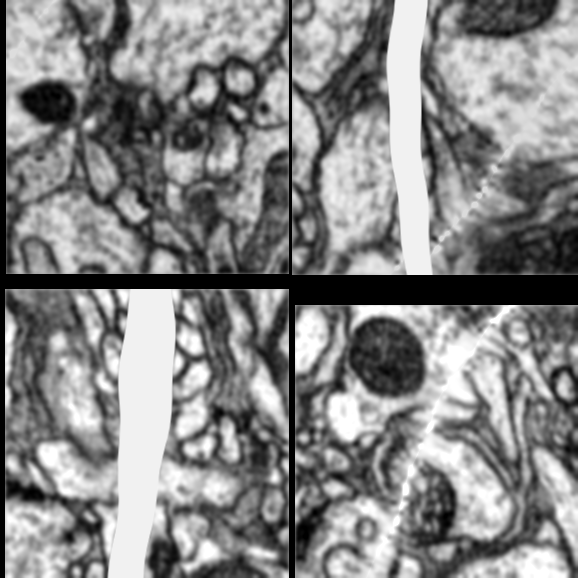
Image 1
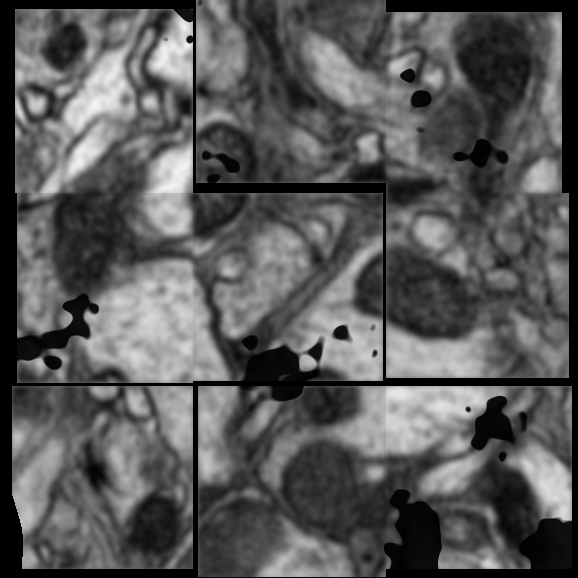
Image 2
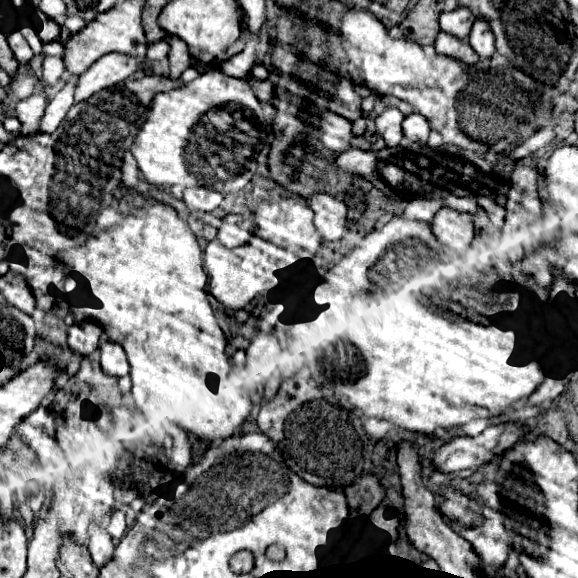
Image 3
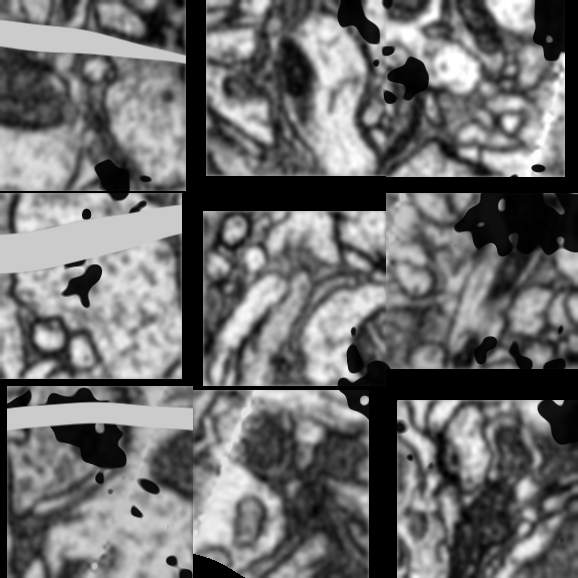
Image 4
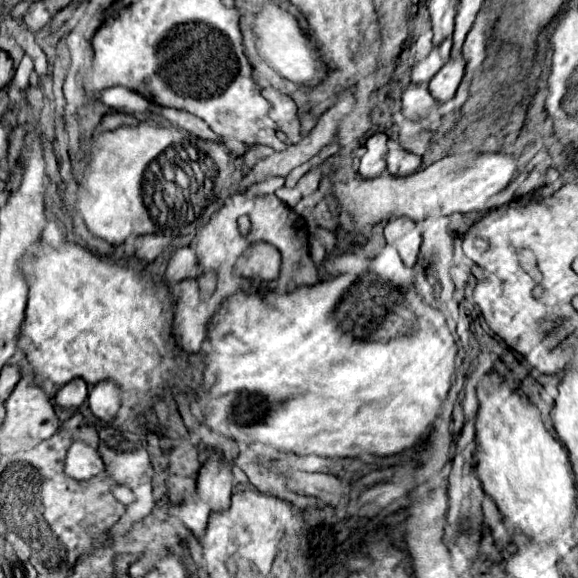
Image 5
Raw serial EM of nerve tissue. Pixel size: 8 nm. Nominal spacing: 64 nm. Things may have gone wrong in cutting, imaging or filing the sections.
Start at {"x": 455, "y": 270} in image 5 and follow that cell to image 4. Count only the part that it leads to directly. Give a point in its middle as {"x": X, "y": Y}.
{"x": 95, "y": 68}

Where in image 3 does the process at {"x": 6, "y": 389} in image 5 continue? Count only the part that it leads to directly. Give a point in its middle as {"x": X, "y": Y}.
{"x": 12, "y": 286}

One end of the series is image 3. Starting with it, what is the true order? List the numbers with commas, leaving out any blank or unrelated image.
3, 2, 4, 1, 5

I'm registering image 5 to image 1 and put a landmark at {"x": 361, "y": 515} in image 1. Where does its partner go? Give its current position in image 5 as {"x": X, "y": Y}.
{"x": 247, "y": 212}

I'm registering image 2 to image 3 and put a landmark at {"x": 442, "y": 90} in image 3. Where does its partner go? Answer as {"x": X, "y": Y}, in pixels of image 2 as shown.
{"x": 397, "y": 127}

